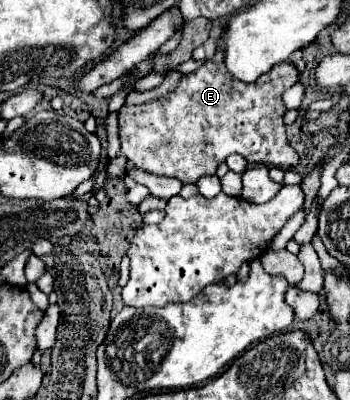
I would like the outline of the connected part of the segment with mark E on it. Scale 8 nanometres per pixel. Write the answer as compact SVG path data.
M218 49L212 59L206 59L206 63L188 75L182 75L176 89L160 99L128 107L124 105L120 109L118 121L120 121L120 139L122 139L122 155L154 173L164 177L176 177L182 183L196 183L202 175L214 175L216 167L232 153L238 153L248 159L248 165L266 165L266 167L296 167L298 155L286 141L286 129L284 129L284 113L286 105L282 101L282 93L298 83L300 73L292 63L278 63L270 73L258 77L254 83L242 83L240 79L232 77L232 73L224 65L224 53Z

